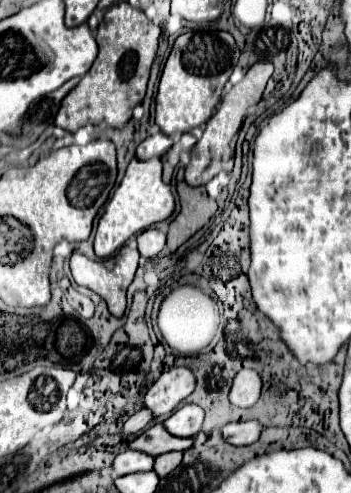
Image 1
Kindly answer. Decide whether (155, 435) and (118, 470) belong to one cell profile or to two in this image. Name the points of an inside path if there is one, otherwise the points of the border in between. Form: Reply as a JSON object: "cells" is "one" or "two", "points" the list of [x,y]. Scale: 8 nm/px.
{"cells":"two","points":[[129,448],[143,453],[151,454],[153,457],[155,457]]}

